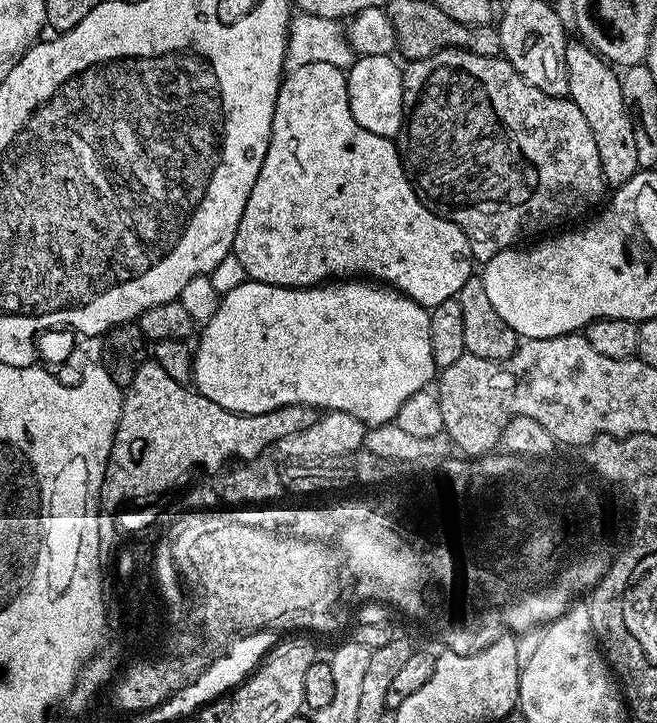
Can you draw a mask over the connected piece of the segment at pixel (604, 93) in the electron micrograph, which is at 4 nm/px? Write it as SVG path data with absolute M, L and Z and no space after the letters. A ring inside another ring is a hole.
M572 38L568 40L566 46L566 74L568 75L568 96L574 102L574 106L582 110L586 122L590 122L590 130L594 130L594 142L598 142L598 158L602 162L605 185L619 186L630 182L630 178L634 178L634 174L641 171L638 166L638 142L634 142L637 125L632 115L628 113L628 107L622 98L622 86L617 69L607 60L603 60L589 44L585 44L579 38Z

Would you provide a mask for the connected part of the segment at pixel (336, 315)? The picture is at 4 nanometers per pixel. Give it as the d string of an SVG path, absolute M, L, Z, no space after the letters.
M348 278L343 282L325 282L317 284L315 288L283 288L245 279L244 283L234 286L234 290L223 293L216 313L203 325L204 333L202 328L199 333L200 345L195 345L192 358L192 384L196 391L210 398L210 402L218 402L218 406L231 412L266 414L270 410L278 410L291 404L305 404L317 410L354 414L366 426L386 424L395 421L402 404L418 390L429 387L437 375L434 350L430 350L428 313L429 309L414 302L409 296L401 296L395 288L381 286L376 282L365 282L360 278Z

